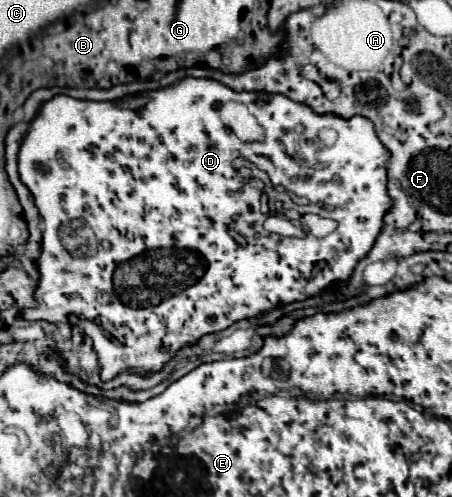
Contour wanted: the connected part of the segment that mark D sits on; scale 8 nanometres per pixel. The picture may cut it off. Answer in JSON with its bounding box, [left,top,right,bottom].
[18,77,392,381]

